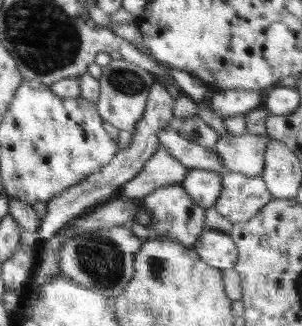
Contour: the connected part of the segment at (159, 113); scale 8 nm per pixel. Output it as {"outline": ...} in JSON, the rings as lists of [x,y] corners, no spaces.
{"outline":[[[157,81],[151,86],[146,102],[146,111],[141,120],[136,124],[132,132],[132,141],[129,147],[120,149],[117,154],[102,166],[95,174],[88,176],[84,181],[70,186],[65,192],[54,196],[46,203],[46,215],[40,219],[40,225],[35,233],[38,238],[50,239],[67,228],[71,219],[96,208],[106,201],[110,201],[119,192],[120,187],[129,182],[151,158],[151,155],[158,149],[160,144],[157,140],[157,133],[167,125],[173,123],[174,99],[169,92]]]}

